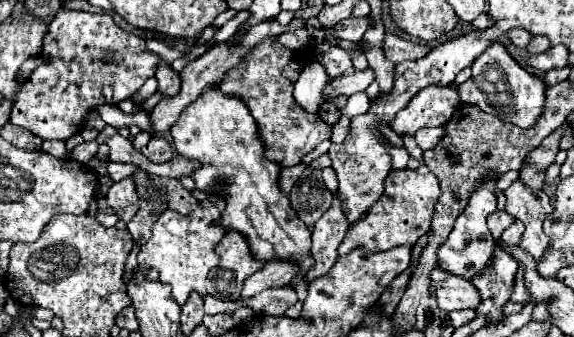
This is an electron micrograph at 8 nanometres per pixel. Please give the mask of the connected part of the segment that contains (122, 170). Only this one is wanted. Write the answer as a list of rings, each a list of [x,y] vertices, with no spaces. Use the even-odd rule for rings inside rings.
[[[109,161],[107,168],[108,168],[108,174],[114,180],[113,182],[118,182],[126,177],[131,176],[134,171],[141,170],[136,165],[114,163],[111,161]]]

